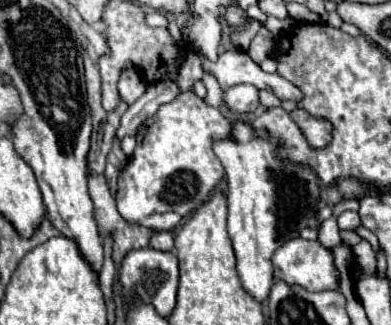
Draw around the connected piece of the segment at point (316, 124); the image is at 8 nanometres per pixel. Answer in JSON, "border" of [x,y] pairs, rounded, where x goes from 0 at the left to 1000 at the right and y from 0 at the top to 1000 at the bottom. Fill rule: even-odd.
{"border":[[[772,335],[752,342],[742,360],[767,385],[767,397],[777,403],[777,415],[783,415],[783,428],[788,428],[788,440],[798,452],[829,452],[849,428],[844,422],[844,385],[839,385],[839,372],[788,360]]]}

